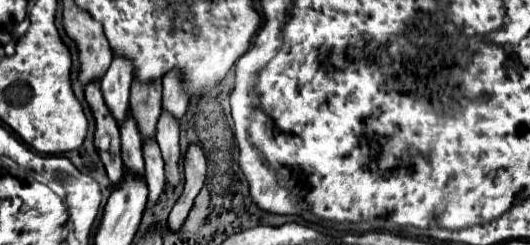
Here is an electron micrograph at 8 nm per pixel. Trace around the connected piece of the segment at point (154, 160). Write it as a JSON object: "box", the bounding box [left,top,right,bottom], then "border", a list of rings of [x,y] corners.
{"box":[142,138,164,202],"border":[[[152,138],[152,142],[144,142],[142,152],[144,152],[144,162],[146,162],[144,178],[146,178],[146,184],[150,190],[148,202],[150,202],[150,198],[154,198],[154,202],[156,202],[164,188],[164,160],[162,160],[156,138]]]}

